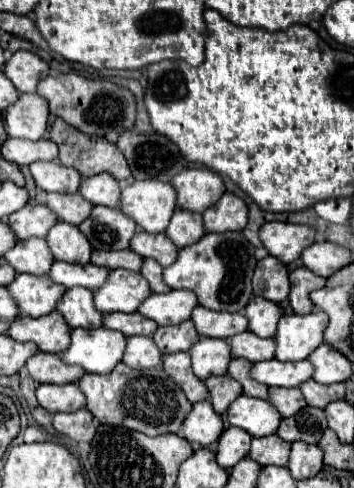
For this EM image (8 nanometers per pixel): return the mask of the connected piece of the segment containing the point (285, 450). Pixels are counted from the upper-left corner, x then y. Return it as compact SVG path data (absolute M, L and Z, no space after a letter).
M265 436L265 438L253 438L249 458L259 462L261 466L275 464L275 466L287 466L289 462L291 444L283 442L279 436Z

